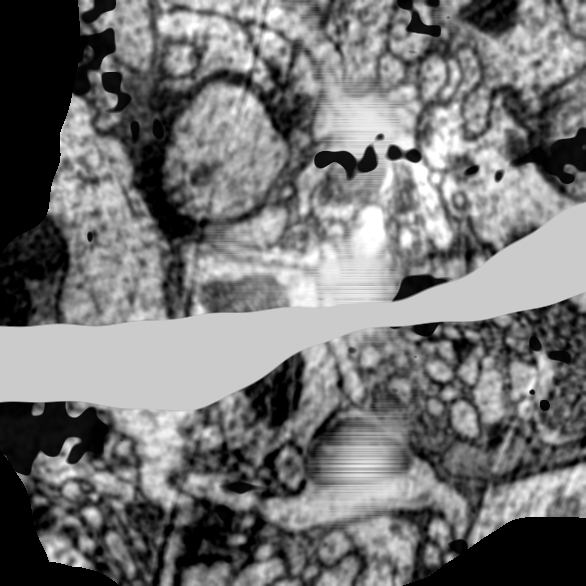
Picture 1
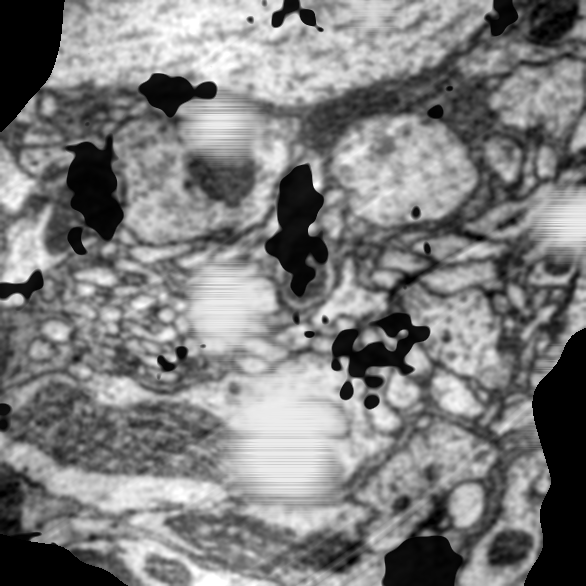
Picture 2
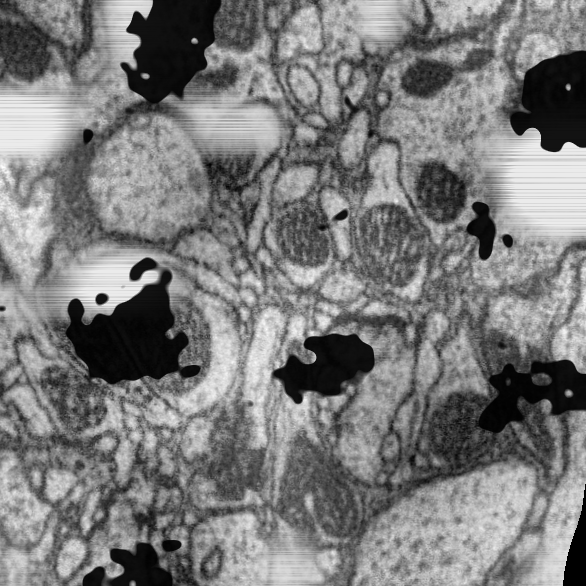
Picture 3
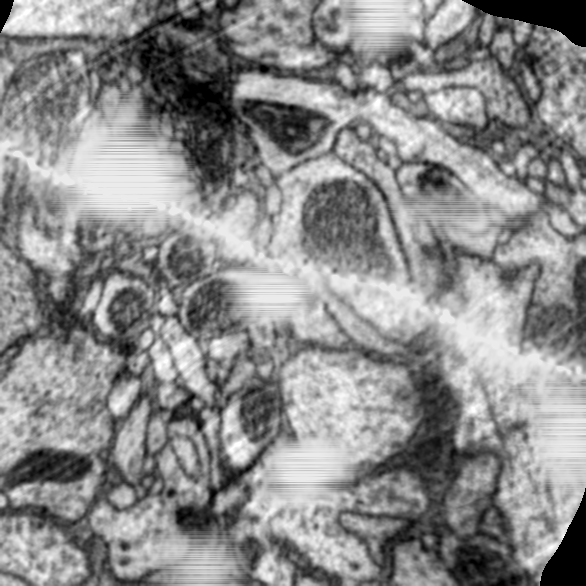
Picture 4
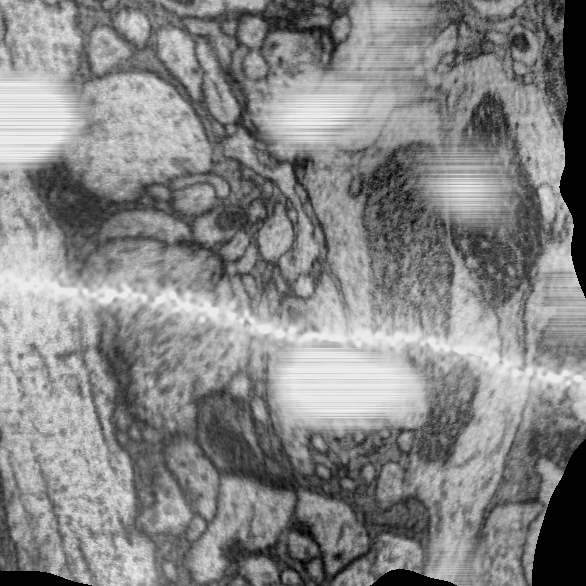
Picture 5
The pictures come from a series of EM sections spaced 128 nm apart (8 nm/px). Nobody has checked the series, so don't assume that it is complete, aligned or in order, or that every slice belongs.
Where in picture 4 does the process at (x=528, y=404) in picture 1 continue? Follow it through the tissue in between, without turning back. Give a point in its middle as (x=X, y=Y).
(x=109, y=96)

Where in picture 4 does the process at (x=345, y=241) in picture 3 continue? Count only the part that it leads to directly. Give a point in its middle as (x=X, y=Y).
(x=189, y=361)

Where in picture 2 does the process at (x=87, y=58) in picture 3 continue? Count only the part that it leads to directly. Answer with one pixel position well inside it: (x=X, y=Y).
(x=502, y=155)

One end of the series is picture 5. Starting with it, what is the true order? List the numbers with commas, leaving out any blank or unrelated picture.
5, 2, 1, 4, 3

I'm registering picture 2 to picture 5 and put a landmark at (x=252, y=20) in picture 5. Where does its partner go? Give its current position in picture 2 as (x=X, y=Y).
(x=507, y=317)

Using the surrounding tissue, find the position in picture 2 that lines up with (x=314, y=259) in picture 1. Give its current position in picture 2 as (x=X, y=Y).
(x=245, y=236)

